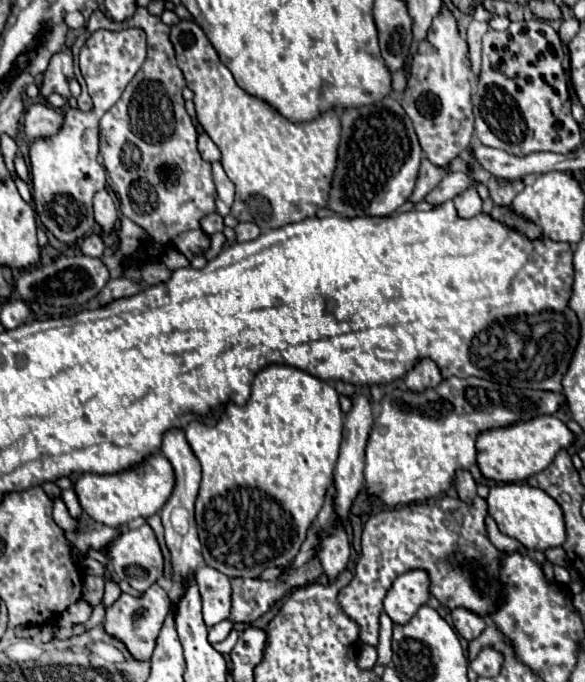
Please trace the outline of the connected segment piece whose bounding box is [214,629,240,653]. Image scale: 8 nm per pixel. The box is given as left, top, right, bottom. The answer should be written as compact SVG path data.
M232 629L226 641L222 641L222 643L214 643L214 649L220 651L220 653L230 653L232 647L236 645L236 641L238 641L238 635L240 635L240 631L238 631L238 629Z

